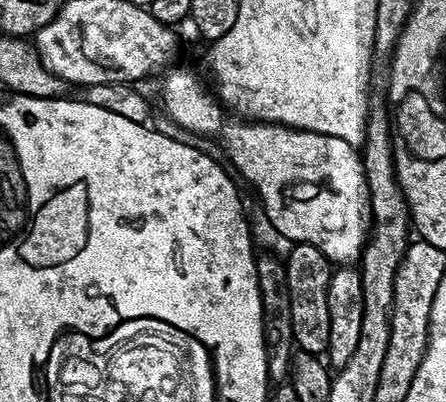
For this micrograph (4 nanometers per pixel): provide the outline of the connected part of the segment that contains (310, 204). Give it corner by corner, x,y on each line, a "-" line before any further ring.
172,68
163,75
164,87
160,94
164,97
164,111
181,131
192,134
220,134
220,142
232,161
231,169
241,179
245,178
256,189
260,202
264,205
263,217
278,228
282,236
292,243
305,242
318,248
333,264
352,264
364,252
372,228
372,209
370,208
370,188
366,184
364,159
355,146
346,144
338,136
326,136
322,132
295,130
280,126
276,122
253,122
235,120
224,126
225,107
215,93
204,87
204,82
192,70

